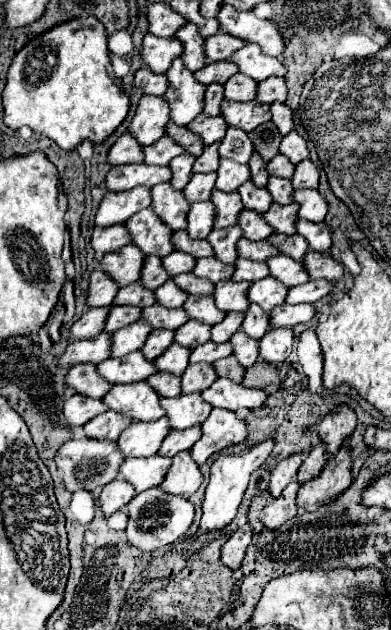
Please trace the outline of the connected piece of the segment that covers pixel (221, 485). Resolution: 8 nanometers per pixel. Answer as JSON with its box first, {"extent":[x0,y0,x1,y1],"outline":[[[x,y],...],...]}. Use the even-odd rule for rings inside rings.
{"extent":[200,436,274,532],"outline":[[[268,436],[264,442],[260,442],[258,446],[250,448],[242,454],[226,454],[226,456],[220,456],[218,460],[214,460],[214,464],[210,468],[210,480],[206,486],[206,494],[204,494],[204,504],[202,504],[202,512],[204,512],[202,520],[200,520],[202,532],[220,530],[232,522],[232,518],[236,516],[236,510],[242,502],[250,474],[264,464],[264,460],[270,456],[272,448],[274,448],[274,436]]]}

